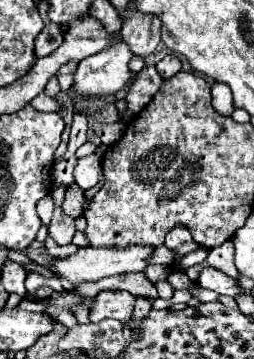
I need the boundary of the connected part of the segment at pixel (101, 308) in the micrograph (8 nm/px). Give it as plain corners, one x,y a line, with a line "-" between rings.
123,290
99,292
93,298
93,306
89,310
89,320
93,324
101,322
103,318
117,318
117,320
125,322
133,314
133,302
135,302
135,296
131,296
129,292
123,292

